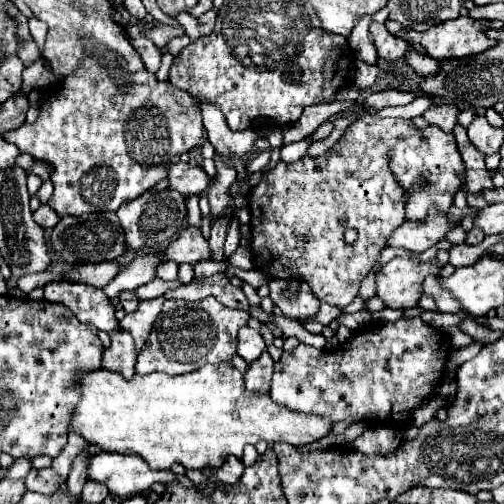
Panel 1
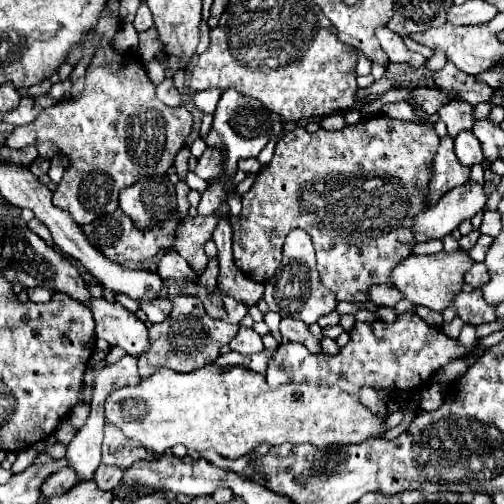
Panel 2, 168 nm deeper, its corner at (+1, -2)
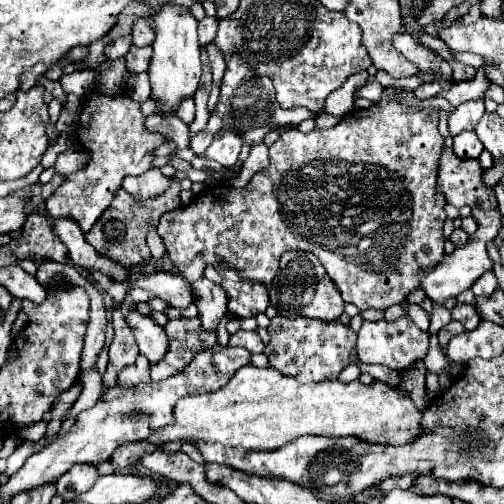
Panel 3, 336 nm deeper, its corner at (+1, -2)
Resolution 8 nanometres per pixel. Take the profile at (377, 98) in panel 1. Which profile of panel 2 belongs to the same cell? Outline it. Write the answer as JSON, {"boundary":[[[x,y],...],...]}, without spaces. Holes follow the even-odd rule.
{"boundary":[[[428,87],[416,89],[414,95],[408,99],[408,103],[420,107],[420,109],[426,111],[428,115],[434,115],[434,113],[438,111],[438,107],[442,107],[446,101],[448,101],[446,93],[442,93],[442,91],[436,89],[436,87],[434,87],[434,89],[428,89]]]}

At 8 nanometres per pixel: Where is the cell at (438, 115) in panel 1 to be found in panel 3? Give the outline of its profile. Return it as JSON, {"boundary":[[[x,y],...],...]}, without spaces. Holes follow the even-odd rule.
{"boundary":[[[466,101],[454,109],[454,113],[448,119],[450,135],[458,135],[468,129],[476,129],[476,123],[484,115],[484,101]]]}

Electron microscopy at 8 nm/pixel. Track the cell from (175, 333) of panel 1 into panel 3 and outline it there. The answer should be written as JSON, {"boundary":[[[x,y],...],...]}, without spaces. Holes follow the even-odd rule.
{"boundary":[[[200,317],[172,319],[164,329],[170,339],[170,351],[160,363],[152,365],[152,381],[164,381],[180,373],[194,359],[196,353],[218,343],[216,333],[208,333],[202,329]]]}

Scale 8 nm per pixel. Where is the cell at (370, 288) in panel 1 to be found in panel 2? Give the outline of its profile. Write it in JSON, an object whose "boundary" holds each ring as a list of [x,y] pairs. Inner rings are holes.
{"boundary":[[[374,285],[374,287],[370,287],[368,291],[370,291],[370,293],[368,293],[368,295],[370,295],[368,301],[374,303],[374,305],[394,307],[394,305],[402,299],[402,295],[400,295],[394,287],[390,287],[390,285]]]}

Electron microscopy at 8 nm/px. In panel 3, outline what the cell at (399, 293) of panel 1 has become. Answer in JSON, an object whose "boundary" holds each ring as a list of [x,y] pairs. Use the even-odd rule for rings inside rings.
{"boundary":[[[472,209],[472,217],[478,221],[478,231],[468,239],[468,243],[462,245],[462,247],[456,247],[454,253],[444,255],[444,259],[432,271],[422,275],[422,289],[436,303],[444,303],[450,297],[460,295],[462,291],[470,289],[474,285],[474,281],[484,275],[484,271],[492,271],[494,263],[492,263],[492,259],[490,259],[490,255],[486,251],[486,245],[496,239],[496,235],[498,235],[498,231],[502,227],[502,215],[500,215],[500,211]]]}

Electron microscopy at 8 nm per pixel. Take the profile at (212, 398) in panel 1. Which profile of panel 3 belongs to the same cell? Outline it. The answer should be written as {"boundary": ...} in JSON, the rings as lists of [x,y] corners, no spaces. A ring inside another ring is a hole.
{"boundary":[[[246,365],[246,367],[240,367],[236,375],[230,379],[230,383],[224,385],[222,389],[214,393],[206,393],[206,395],[182,397],[176,403],[176,423],[160,431],[152,431],[148,441],[162,447],[164,443],[190,437],[190,439],[202,439],[206,443],[222,443],[232,447],[242,445],[248,451],[252,449],[272,451],[300,435],[324,435],[324,437],[354,435],[370,443],[404,445],[422,433],[422,413],[424,413],[424,407],[416,407],[408,393],[400,391],[398,387],[390,387],[382,381],[372,381],[370,385],[364,385],[358,379],[350,383],[342,383],[334,379],[334,381],[302,385],[294,377],[284,377],[272,367],[258,369],[254,365]]]}

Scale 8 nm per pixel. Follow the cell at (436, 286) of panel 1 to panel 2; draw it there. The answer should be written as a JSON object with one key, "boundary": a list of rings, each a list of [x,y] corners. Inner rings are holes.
{"boundary":[[[470,291],[470,293],[456,293],[452,299],[452,305],[458,309],[458,317],[464,323],[470,325],[480,325],[480,323],[492,323],[496,321],[494,315],[494,307],[488,307],[488,303],[484,303],[480,291]]]}

